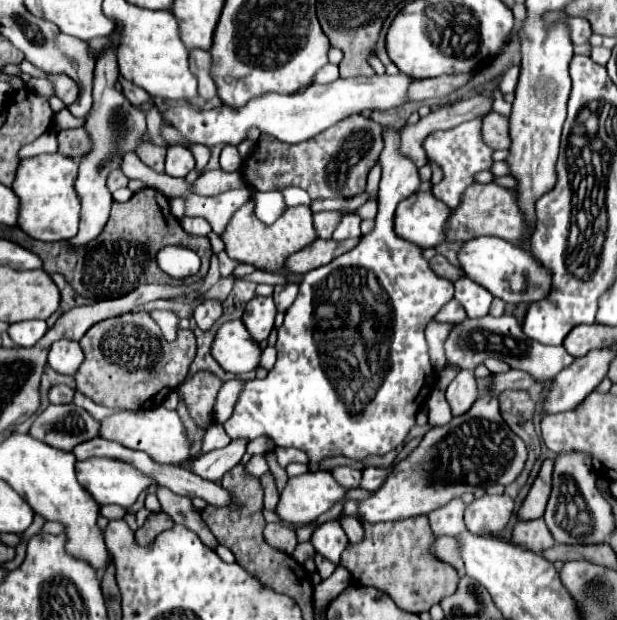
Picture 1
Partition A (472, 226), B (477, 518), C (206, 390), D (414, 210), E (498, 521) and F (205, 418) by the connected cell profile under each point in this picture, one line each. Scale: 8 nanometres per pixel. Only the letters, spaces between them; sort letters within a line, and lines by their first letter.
A
B E
C F
D

